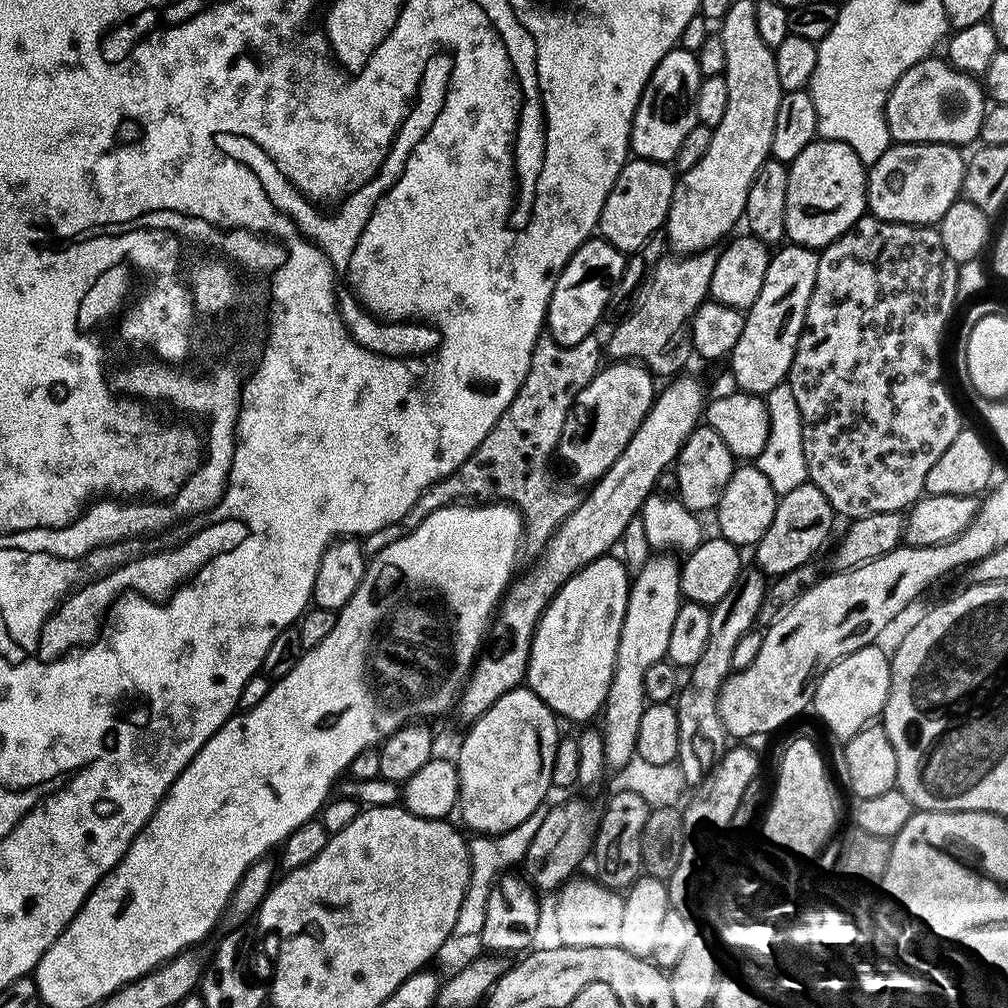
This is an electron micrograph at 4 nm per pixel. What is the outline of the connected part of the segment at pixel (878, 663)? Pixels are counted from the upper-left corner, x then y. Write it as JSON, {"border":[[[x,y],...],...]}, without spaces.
{"border":[[[880,646],[863,648],[839,660],[820,679],[816,686],[814,712],[816,708],[821,722],[840,742],[847,742],[862,730],[873,727],[883,717],[891,685],[892,661],[889,653],[884,653]]]}

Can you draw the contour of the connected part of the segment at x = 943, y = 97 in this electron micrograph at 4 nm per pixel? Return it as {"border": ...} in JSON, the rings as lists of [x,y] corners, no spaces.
{"border":[[[929,58],[909,70],[894,86],[888,99],[888,129],[893,141],[902,144],[962,144],[977,143],[981,139],[984,120],[990,111],[986,89],[977,77],[968,76],[952,67],[947,59]]]}

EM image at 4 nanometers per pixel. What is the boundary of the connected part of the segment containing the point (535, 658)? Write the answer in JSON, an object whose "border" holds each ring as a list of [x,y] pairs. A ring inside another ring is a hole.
{"border":[[[614,557],[600,558],[572,577],[545,611],[534,636],[526,684],[561,719],[591,723],[608,700],[632,581],[624,560]]]}

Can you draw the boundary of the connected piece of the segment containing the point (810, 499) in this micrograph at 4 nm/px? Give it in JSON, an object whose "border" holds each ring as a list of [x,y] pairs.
{"border":[[[811,482],[791,491],[777,503],[774,522],[756,546],[759,566],[772,576],[771,578],[779,578],[815,561],[815,556],[831,538],[832,527],[836,523],[838,517],[829,500]]]}

